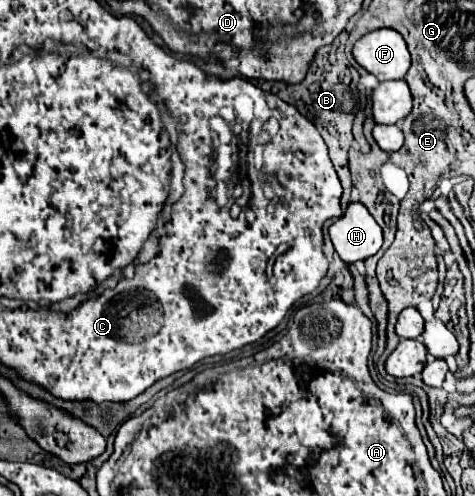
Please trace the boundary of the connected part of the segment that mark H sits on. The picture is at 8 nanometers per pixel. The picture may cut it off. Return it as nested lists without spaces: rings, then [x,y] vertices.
[[[350,203],[346,213],[328,227],[330,241],[344,263],[364,261],[382,247],[382,229],[362,203]]]

